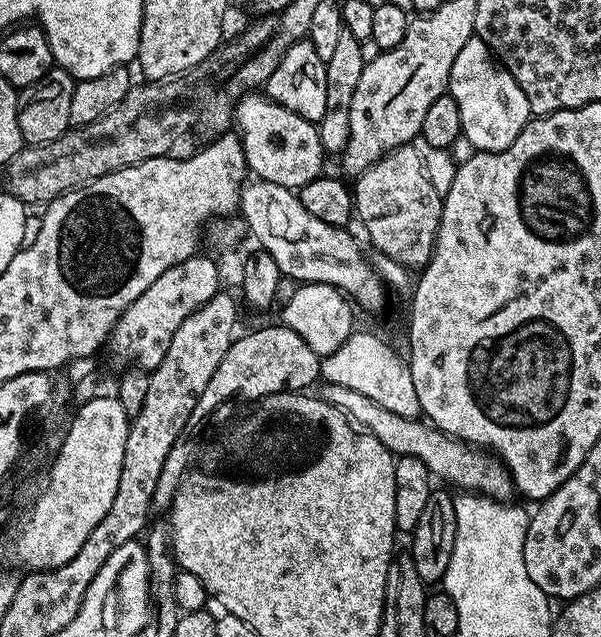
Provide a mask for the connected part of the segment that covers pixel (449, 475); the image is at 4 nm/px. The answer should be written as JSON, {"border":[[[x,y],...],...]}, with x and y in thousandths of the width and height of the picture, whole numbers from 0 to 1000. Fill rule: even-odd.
{"border":[[[541,601],[536,609],[529,615],[534,628],[562,637],[562,644],[584,653],[587,666],[604,677],[622,681],[622,688],[629,688],[629,694],[636,694],[636,700],[642,700],[642,706],[649,706],[654,716],[696,719],[710,732],[720,749],[732,752],[734,747],[735,752],[760,760],[765,769],[777,769],[800,779],[817,779],[819,783],[834,788],[854,783],[852,746],[845,743],[845,733],[840,732],[839,724],[820,714],[817,708],[800,706],[769,691],[757,691],[754,684],[742,683],[704,658],[686,658],[656,650],[654,645],[642,644],[621,626],[606,619],[596,619],[596,614],[577,606]]]}

